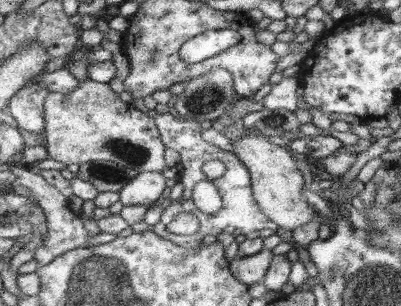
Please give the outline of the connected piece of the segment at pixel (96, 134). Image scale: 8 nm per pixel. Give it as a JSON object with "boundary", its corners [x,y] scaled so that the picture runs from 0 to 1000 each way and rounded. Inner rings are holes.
{"boundary":[[[204,261],[175,304],[120,304],[110,346],[115,431],[107,435],[105,471],[130,523],[165,542],[269,523],[339,556],[339,565],[404,562],[414,549],[411,471],[399,458],[404,431],[384,412],[384,392],[314,340],[314,327],[304,333],[294,304],[279,301],[272,271]]]}

